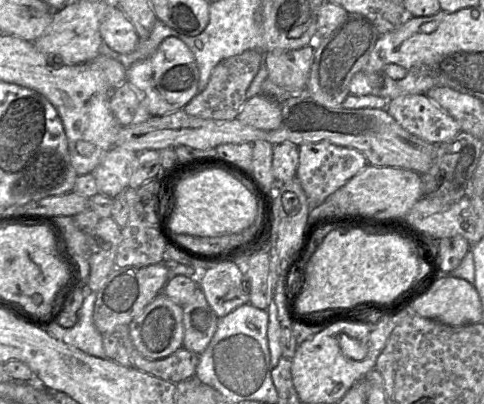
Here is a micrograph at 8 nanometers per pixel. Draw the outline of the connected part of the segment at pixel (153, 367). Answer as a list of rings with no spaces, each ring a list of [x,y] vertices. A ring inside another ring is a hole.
[[[128,325],[118,326],[114,334],[120,339],[121,345],[128,350],[132,367],[174,384],[195,377],[200,355],[181,347],[166,358],[150,360],[134,347]]]

